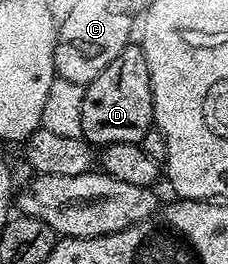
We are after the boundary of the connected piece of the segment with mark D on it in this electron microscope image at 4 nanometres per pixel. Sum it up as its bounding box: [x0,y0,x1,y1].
[82,43,153,147]

